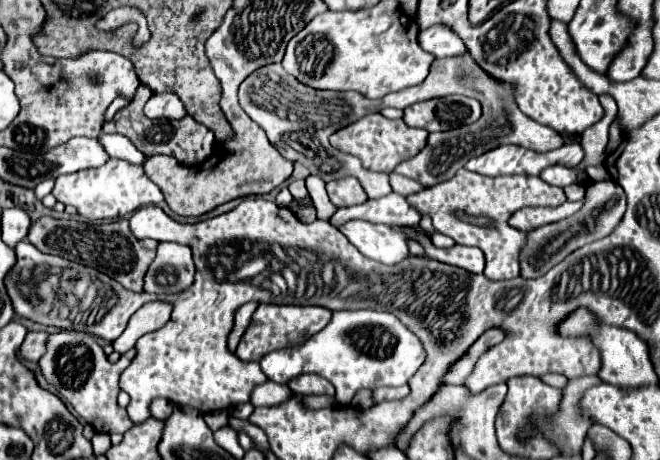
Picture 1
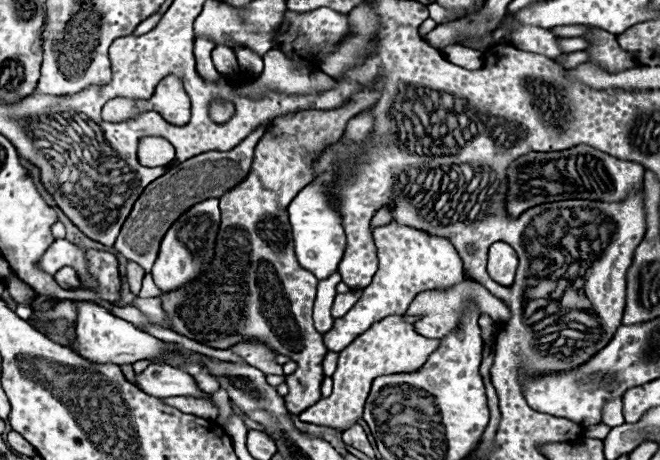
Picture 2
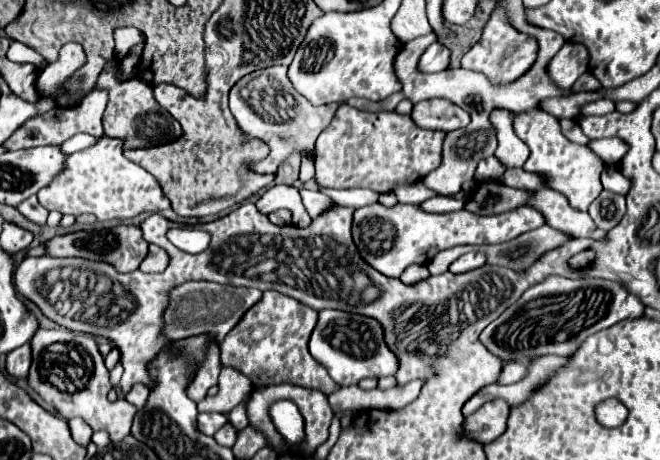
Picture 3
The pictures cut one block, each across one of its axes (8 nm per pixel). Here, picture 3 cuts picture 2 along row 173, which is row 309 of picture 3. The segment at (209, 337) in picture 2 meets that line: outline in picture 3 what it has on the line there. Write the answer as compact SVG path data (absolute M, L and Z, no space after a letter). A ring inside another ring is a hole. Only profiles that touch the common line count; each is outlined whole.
M264 292L262 300L252 306L240 324L224 338L220 344L220 358L224 366L232 366L252 380L252 386L270 386L280 382L290 382L296 386L320 390L332 394L338 390L336 382L328 376L324 366L320 366L308 352L308 338L318 322L318 312L298 300L284 296L280 292Z

